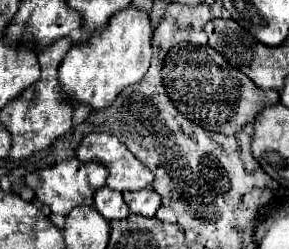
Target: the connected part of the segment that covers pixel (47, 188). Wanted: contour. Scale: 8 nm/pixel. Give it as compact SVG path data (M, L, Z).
M69 158L53 164L51 168L41 170L41 174L27 174L25 182L33 188L39 202L47 204L53 214L67 216L75 206L91 206L93 204L93 192L105 184L107 170L105 166L97 162L81 162L79 158Z

